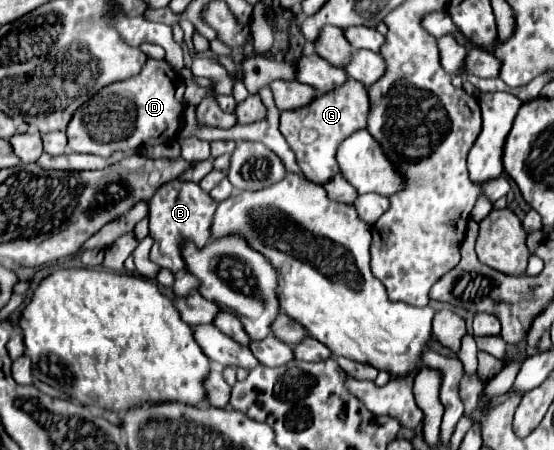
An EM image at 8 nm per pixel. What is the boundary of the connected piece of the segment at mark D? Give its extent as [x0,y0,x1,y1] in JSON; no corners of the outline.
[66,59,185,159]

